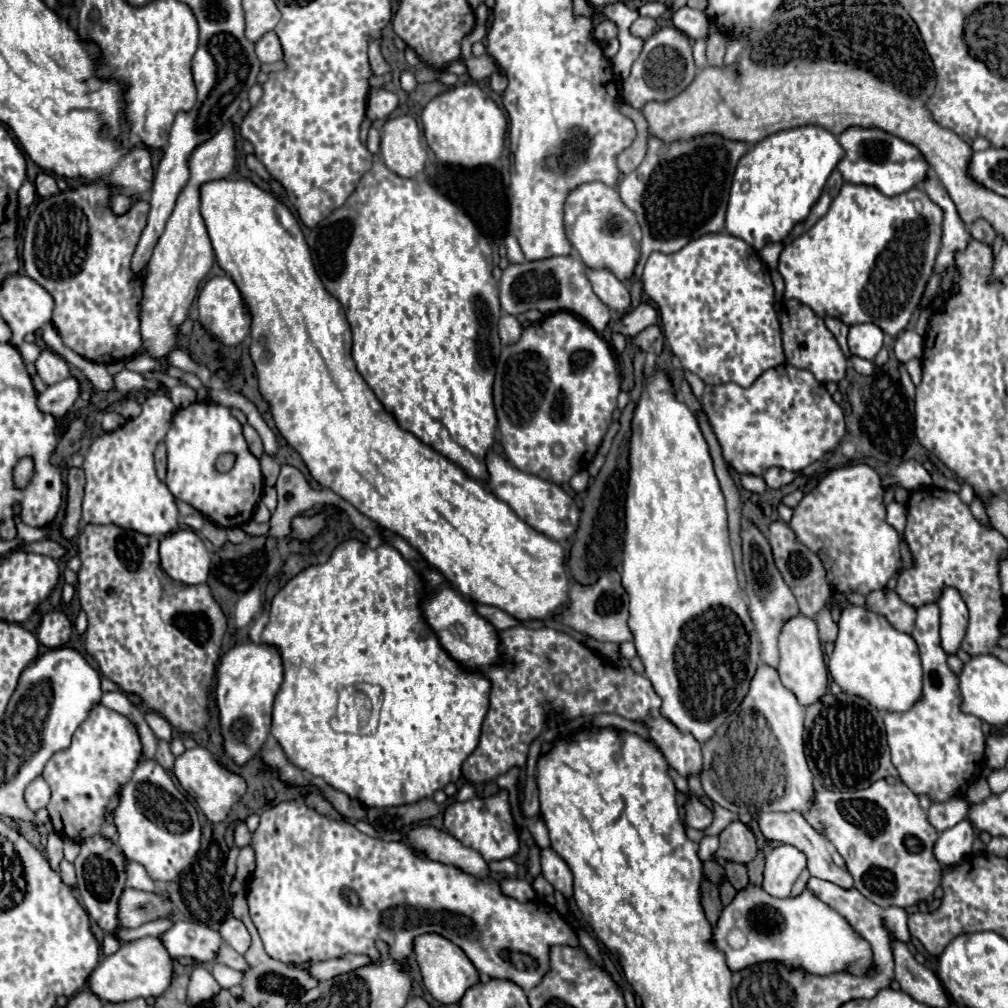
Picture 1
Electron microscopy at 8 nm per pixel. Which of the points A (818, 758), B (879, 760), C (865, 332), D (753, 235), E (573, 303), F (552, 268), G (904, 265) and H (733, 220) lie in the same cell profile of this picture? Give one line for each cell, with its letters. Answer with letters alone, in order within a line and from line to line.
A B
C
D H
E F
G

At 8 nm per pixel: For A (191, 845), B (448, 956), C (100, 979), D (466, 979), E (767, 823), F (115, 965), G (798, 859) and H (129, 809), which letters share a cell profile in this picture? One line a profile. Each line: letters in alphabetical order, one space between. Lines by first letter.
A H
B D
C F
E
G

